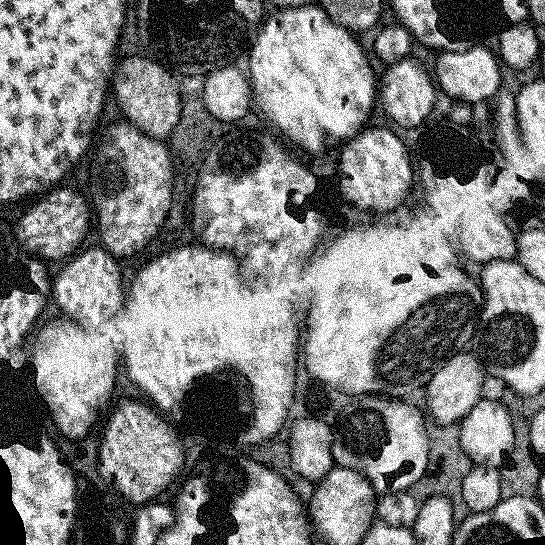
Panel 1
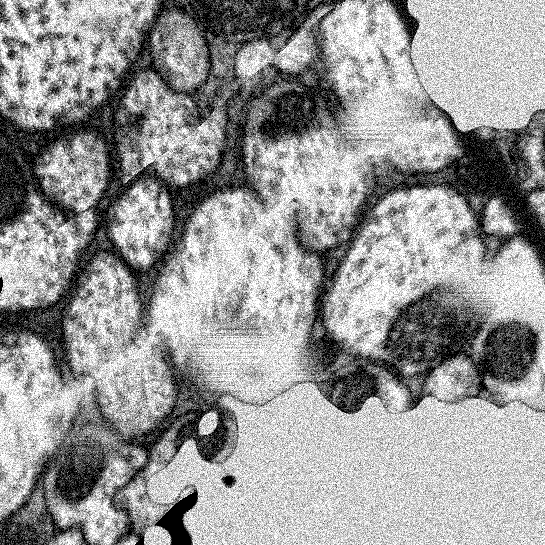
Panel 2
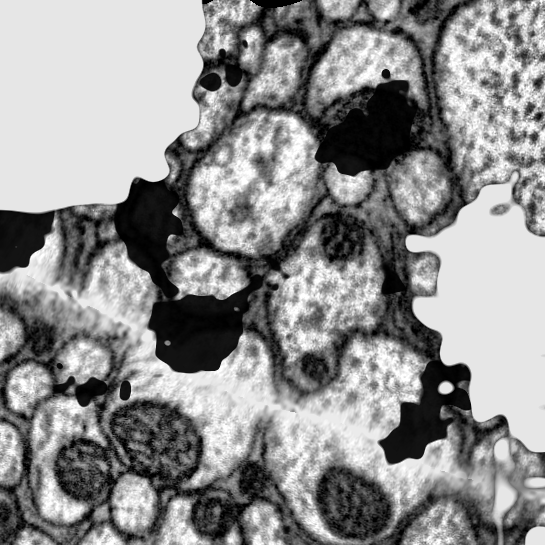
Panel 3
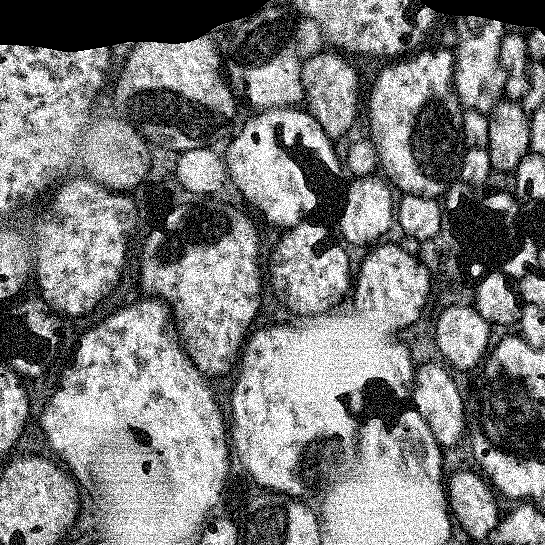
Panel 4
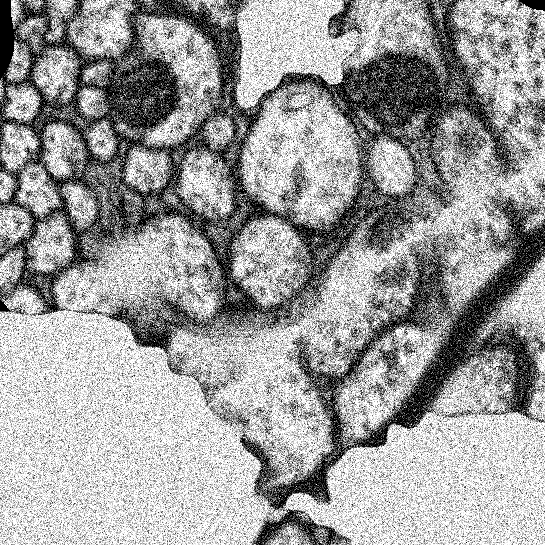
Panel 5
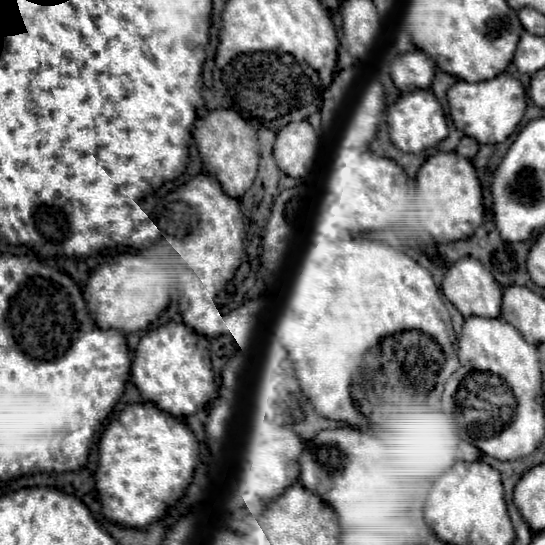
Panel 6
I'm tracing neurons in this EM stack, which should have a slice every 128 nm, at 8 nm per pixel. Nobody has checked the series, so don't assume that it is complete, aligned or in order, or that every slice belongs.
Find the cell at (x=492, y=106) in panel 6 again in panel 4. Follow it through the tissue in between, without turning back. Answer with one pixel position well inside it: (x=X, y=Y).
(x=421, y=219)

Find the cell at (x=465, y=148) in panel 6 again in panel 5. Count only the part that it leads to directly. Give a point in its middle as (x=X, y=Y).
(x=153, y=205)

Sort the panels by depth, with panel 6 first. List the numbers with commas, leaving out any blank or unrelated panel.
6, 3, 1, 2, 5, 4

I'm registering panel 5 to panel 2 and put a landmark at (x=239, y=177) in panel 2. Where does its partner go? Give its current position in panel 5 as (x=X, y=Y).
(x=413, y=318)

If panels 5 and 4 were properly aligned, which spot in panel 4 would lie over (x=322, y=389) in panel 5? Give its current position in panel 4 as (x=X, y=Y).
(x=232, y=392)

